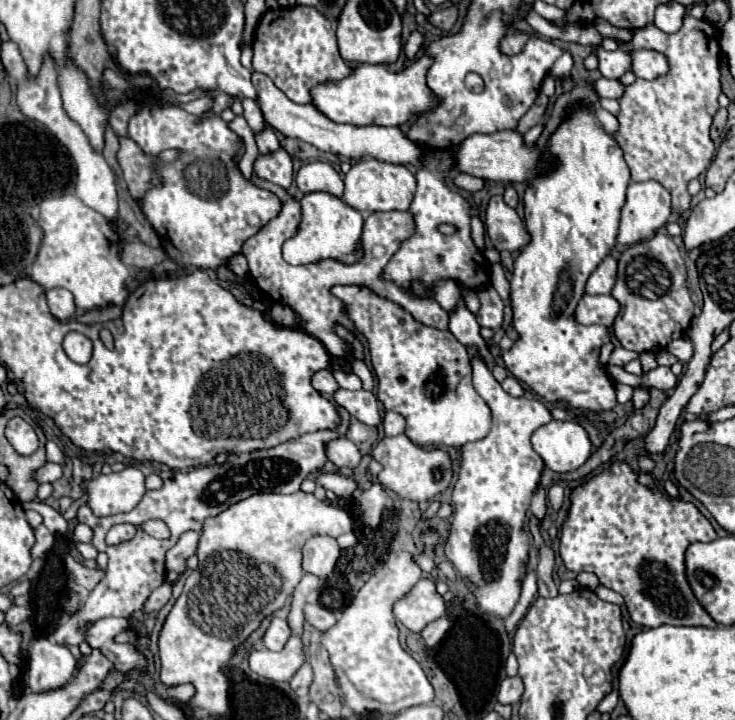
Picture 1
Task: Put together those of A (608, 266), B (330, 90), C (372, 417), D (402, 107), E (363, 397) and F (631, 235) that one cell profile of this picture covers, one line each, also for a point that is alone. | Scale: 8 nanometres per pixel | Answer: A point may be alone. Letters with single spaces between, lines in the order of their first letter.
A
B D
C E
F

